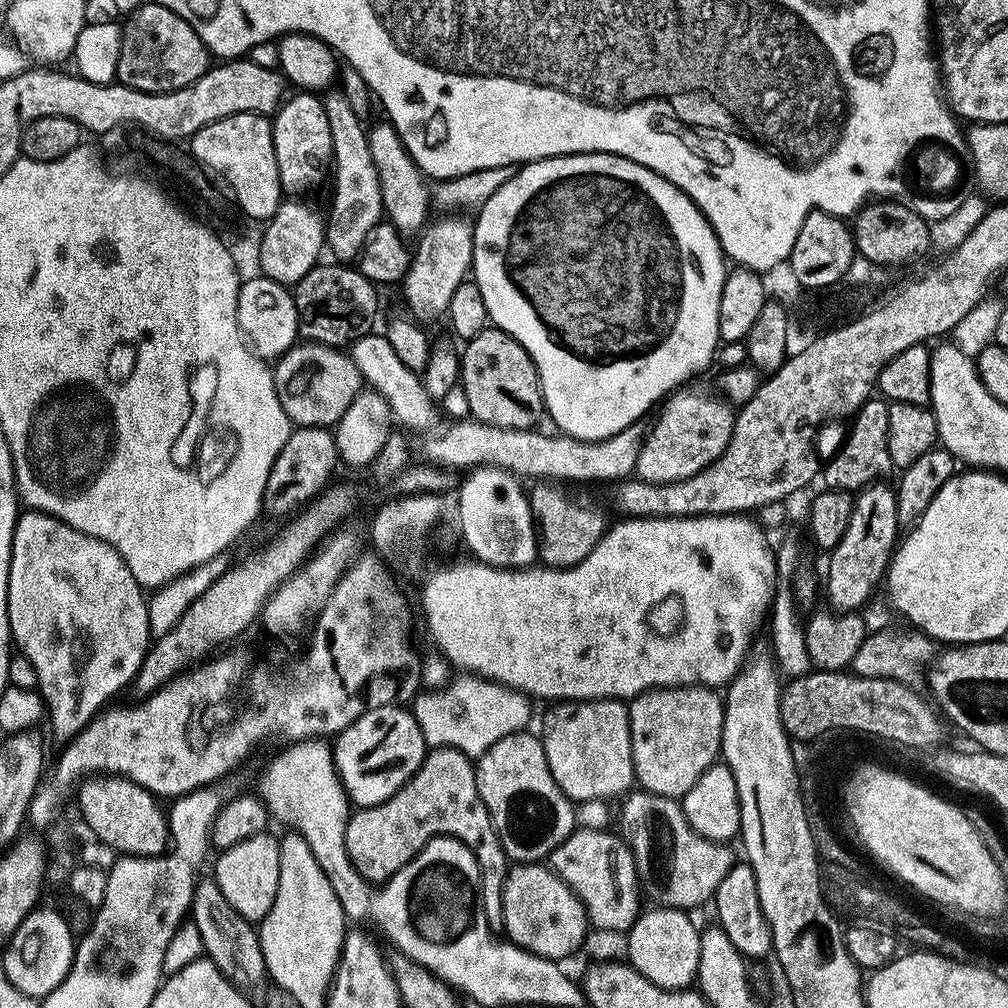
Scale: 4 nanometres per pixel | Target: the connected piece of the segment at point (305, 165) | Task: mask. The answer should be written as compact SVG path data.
M300 90L297 96L289 95L281 103L271 117L272 141L274 142L274 158L278 162L278 178L281 189L288 194L304 194L307 188L312 188L320 180L320 171L333 159L330 125L327 122L323 99L317 93Z

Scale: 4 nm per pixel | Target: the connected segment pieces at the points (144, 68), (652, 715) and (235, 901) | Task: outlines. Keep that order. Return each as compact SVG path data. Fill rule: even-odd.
M141 2L136 9L127 13L120 30L120 53L118 54L118 70L116 80L139 92L173 92L179 88L190 86L210 67L210 53L208 47L198 38L194 26L186 18L174 14L166 6L158 2Z
M698 684L678 688L650 688L638 696L631 697L628 717L632 739L632 761L636 771L635 783L645 792L683 798L690 790L690 786L694 786L700 775L717 763L721 755L724 701L719 691Z
M263 831L254 838L246 838L246 842L238 842L238 846L223 849L216 860L214 879L222 894L226 894L226 902L230 902L242 918L253 922L263 920L270 906L274 906L274 898L278 894L280 842L275 835L268 835Z

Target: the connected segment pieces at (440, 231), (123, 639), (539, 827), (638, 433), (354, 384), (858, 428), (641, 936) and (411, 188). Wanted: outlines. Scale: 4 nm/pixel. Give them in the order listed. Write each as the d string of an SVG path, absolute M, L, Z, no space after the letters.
M440 220L437 224L429 223L427 227L419 233L420 241L416 244L416 252L411 253L410 263L407 272L402 277L404 284L404 296L408 299L407 311L411 313L417 321L425 322L434 316L443 317L450 306L450 298L454 295L454 290L462 281L469 279L472 266L472 255L474 254L474 242L472 241L473 221L468 220Z
M23 511L16 520L14 534L11 542L11 568L8 575L7 612L10 622L12 639L15 647L24 655L35 668L37 689L45 701L45 709L50 722L53 736L61 744L74 740L76 735L97 715L106 705L106 700L120 691L135 679L141 662L152 642L148 620L148 601L144 589L134 578L125 560L112 546L92 535L82 534L74 530L68 523L62 522L44 512Z
M525 730L494 742L475 761L478 794L486 802L494 830L512 862L543 861L576 828L573 801L554 782L539 735Z
M475 418L457 419L449 424L449 428L442 429L443 427L441 427L421 439L425 439L420 444L420 452L424 455L421 457L428 464L451 470L461 470L460 468L472 470L479 465L492 465L501 468L502 471L512 473L517 478L529 476L532 482L568 482L564 480L573 480L576 484L592 484L595 480L612 480L611 482L627 480L636 471L638 454L642 450L646 435L645 425L640 422L631 424L626 430L601 440L579 440L563 434L546 437L536 428L514 430L502 426L490 426Z
M315 342L295 343L275 361L272 377L282 410L286 410L293 425L301 428L331 429L365 387L358 366L354 366L347 351L331 344Z
M869 398L851 417L852 429L844 440L844 445L836 452L832 461L825 463L822 468L822 480L827 487L842 492L857 493L861 488L875 484L888 471L893 471L894 465L890 458L888 445L888 423L890 422L889 401L883 398Z
M652 906L649 912L648 909L641 911L626 933L627 963L654 982L654 986L684 990L695 981L701 929L696 928L695 922L688 916L691 915L679 908Z
M381 122L367 129L370 157L373 159L381 184L381 196L384 203L387 223L394 225L402 234L419 233L425 227L424 195L429 195L426 177L420 167L412 161L410 154L404 148L404 143L398 138L394 126Z

